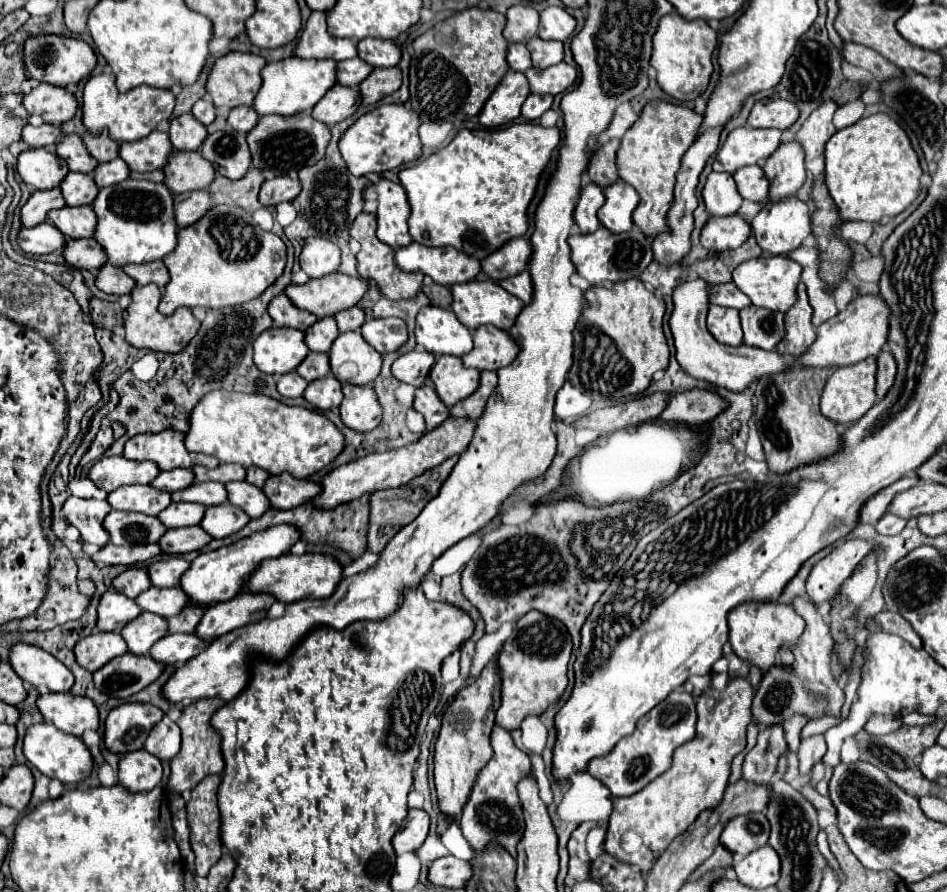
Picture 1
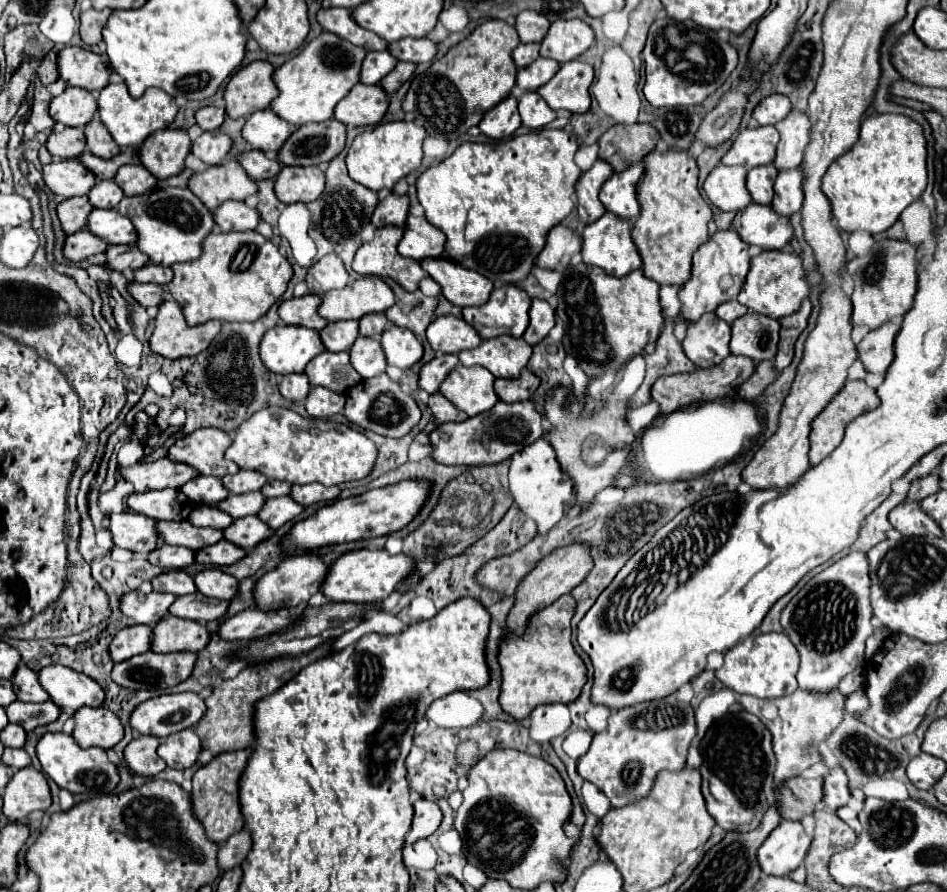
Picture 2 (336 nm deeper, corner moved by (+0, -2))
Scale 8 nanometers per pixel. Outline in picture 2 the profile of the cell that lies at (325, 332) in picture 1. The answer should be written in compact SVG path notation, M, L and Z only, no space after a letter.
M330 322L326 328L320 330L320 338L328 352L346 352L358 338L358 322Z

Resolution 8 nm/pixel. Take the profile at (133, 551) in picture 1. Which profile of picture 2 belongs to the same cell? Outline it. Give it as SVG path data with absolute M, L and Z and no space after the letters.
M162 544L162 546L154 548L148 554L148 562L150 564L156 564L156 566L162 566L166 570L184 568L184 566L188 566L188 564L194 562L194 550L184 548L184 546L168 546L168 544Z

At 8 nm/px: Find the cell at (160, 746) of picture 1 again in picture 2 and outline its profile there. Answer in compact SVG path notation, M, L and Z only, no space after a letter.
M192 728L180 730L176 734L166 736L160 740L158 756L176 770L184 770L196 762L200 754L200 738L194 734Z

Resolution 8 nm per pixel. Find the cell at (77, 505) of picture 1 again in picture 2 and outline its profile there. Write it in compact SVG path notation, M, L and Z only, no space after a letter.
M120 512L108 516L108 530L114 546L132 552L150 552L156 548L158 538L154 536L154 520L136 512Z

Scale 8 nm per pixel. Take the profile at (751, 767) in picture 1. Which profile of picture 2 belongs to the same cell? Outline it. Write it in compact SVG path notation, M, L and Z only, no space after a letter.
M850 552L820 574L816 574L782 610L780 622L790 642L800 652L798 688L812 694L830 694L838 682L864 660L866 638L872 634L870 618L870 576L868 558L862 552Z

